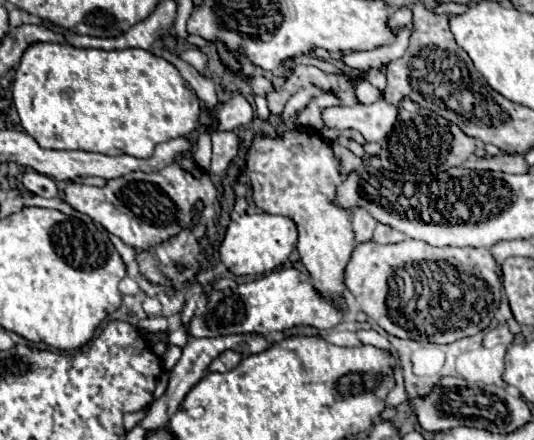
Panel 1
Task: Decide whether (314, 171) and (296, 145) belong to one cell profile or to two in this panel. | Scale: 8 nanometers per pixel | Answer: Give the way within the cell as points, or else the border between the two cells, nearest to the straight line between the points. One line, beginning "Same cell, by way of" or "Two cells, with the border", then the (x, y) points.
Same cell, by way of (301, 159)

